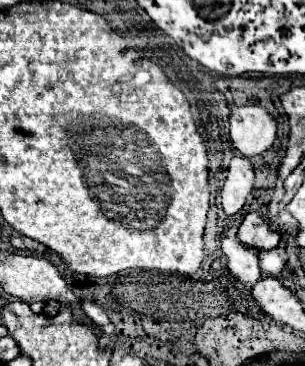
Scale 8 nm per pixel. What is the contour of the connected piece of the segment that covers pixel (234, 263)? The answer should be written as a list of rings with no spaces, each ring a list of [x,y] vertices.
[[[222,237],[222,251],[228,257],[228,269],[236,275],[237,282],[251,288],[260,280],[258,253],[254,249],[246,247],[238,239]]]

